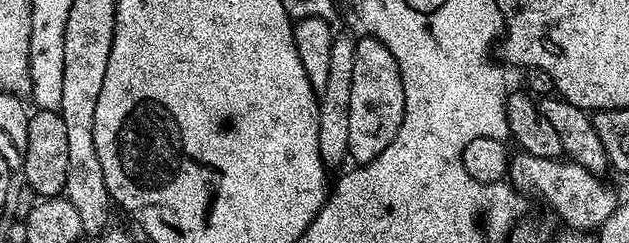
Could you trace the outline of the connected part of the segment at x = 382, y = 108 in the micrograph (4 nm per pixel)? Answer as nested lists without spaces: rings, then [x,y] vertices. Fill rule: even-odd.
[[[362,37],[357,40],[354,56],[356,65],[352,65],[352,105],[348,113],[348,149],[349,158],[355,159],[353,162],[358,165],[371,163],[396,137],[396,133],[402,124],[404,117],[404,85],[400,77],[400,69],[396,57],[388,53],[388,49],[379,39]]]

